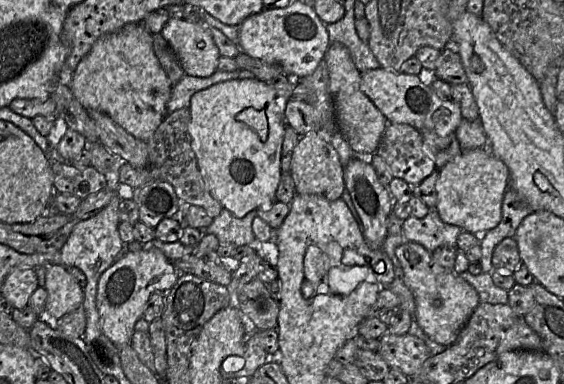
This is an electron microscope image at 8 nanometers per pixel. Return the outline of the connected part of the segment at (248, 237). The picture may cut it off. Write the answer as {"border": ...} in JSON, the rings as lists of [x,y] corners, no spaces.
{"border":[[[223,208],[219,215],[212,219],[209,227],[202,231],[204,231],[203,234],[215,235],[220,245],[255,247],[258,241],[252,231],[252,222],[255,217],[257,217],[257,210],[250,211],[244,217],[238,218]]]}

